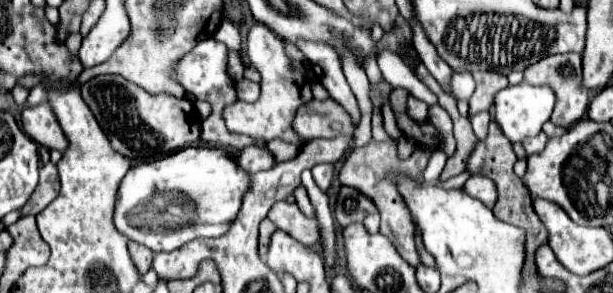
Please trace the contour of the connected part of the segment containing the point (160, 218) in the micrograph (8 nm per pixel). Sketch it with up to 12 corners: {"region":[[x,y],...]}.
{"region":[[223,148],[133,166],[115,226],[153,252],[219,238],[251,188]]}

